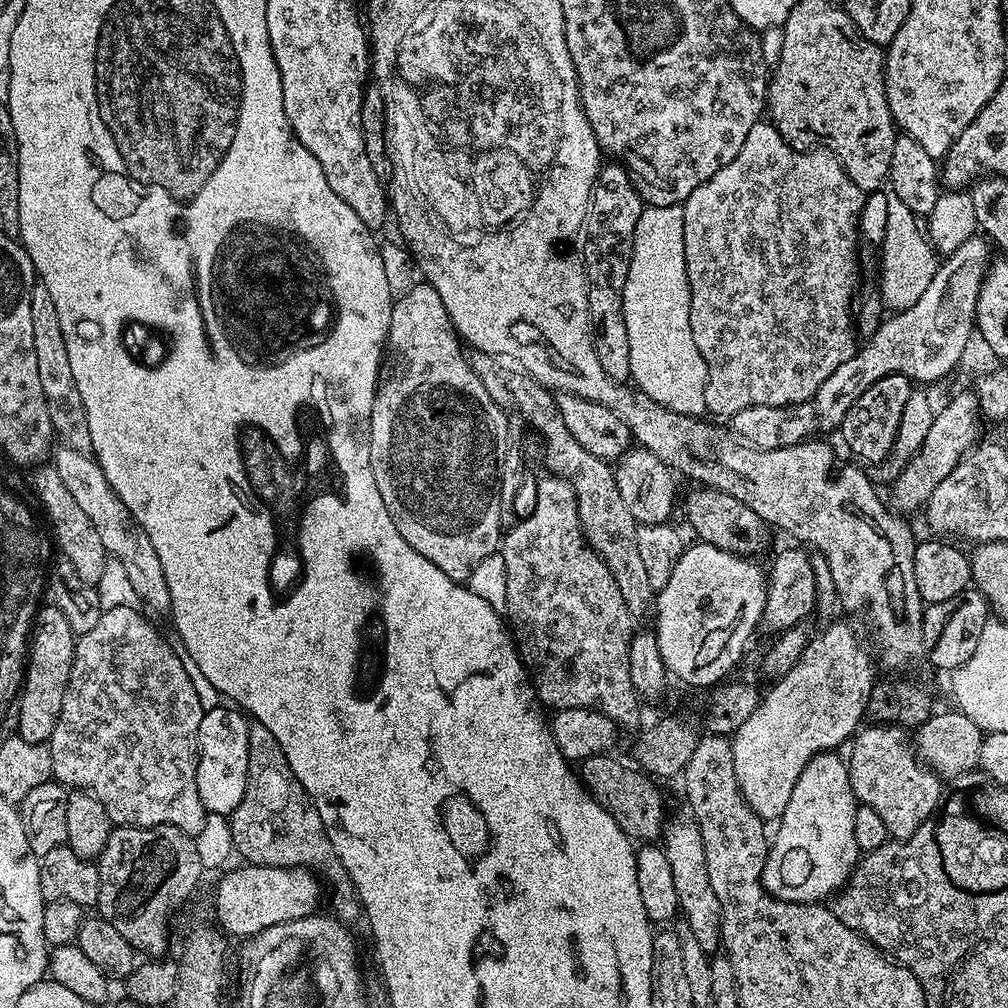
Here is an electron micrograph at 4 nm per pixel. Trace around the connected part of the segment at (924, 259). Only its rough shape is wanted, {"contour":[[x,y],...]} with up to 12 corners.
{"contour":[[888,196],[878,245],[888,310],[912,308],[938,267],[921,221]]}

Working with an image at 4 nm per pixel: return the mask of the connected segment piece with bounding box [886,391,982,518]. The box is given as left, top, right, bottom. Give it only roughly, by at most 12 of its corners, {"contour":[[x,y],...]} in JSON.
{"contour":[[956,392],[887,489],[908,518],[980,436],[980,404]]}

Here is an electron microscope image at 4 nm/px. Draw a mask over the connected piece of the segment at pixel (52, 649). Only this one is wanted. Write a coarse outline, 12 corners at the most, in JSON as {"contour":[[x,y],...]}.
{"contour":[[58,606],[32,621],[15,735],[48,744],[77,639]]}

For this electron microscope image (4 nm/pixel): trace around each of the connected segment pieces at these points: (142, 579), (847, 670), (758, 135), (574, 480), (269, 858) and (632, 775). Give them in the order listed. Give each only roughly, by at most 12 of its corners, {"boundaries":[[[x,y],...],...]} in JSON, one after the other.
{"boundaries":[[[60,446],[50,464],[122,562],[143,611],[167,617],[158,550],[96,457]],[[815,633],[731,737],[734,778],[779,821],[817,752],[851,741],[874,656]],[[771,122],[684,199],[706,406],[856,353],[866,194]],[[473,351],[492,401],[540,435],[574,490],[580,529],[633,617],[654,593],[613,465],[570,434],[553,389],[516,360]],[[249,723],[246,794],[230,817],[241,861],[332,883],[335,919],[360,895],[266,726]],[[612,754],[579,761],[592,799],[636,842],[659,841],[659,783]]]}

